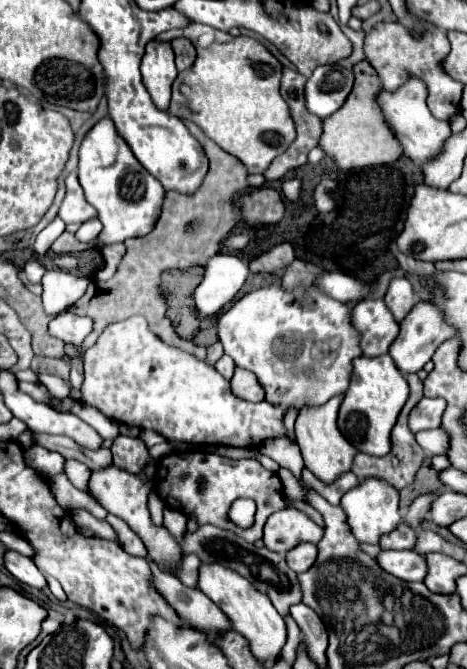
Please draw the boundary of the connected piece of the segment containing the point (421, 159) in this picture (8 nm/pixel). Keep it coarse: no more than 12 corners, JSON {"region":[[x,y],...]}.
{"region":[[417,78],[377,102],[419,166],[439,156],[449,122],[429,112]]}

